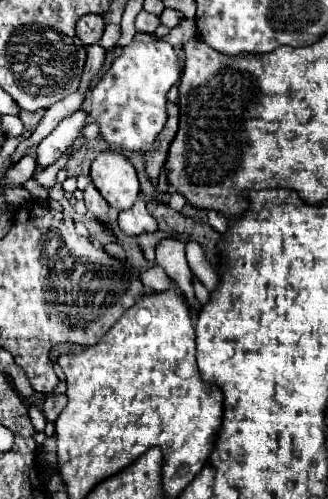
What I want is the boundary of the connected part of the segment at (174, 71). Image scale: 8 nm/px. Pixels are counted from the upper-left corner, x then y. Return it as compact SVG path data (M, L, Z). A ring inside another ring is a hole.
M132 40L128 46L124 46L122 54L90 90L90 120L100 126L100 138L104 138L104 142L110 146L124 150L150 152L154 140L168 120L166 94L180 80L180 74L182 66L178 62L176 50L164 40L150 44Z

